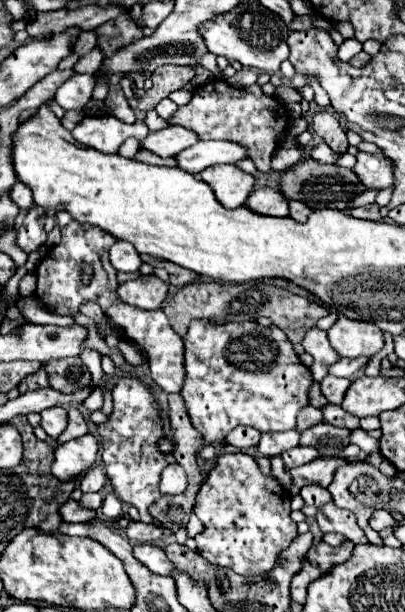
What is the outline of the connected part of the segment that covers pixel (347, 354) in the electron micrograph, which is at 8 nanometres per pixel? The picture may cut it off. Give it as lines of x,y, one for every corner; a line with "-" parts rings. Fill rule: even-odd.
340,316
328,330
330,346
342,358
370,358
384,346
384,334
376,324

